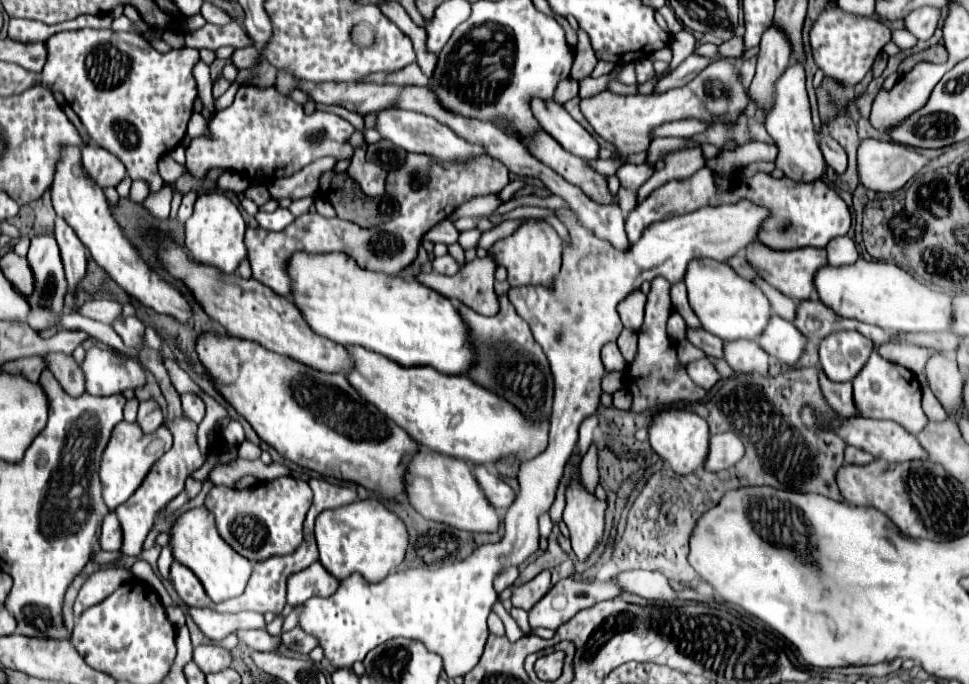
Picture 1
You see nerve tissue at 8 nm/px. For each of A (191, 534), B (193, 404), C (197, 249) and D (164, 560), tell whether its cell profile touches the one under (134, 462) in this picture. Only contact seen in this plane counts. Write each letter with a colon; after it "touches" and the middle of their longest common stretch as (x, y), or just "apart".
A: apart
B: apart
C: apart
D: apart

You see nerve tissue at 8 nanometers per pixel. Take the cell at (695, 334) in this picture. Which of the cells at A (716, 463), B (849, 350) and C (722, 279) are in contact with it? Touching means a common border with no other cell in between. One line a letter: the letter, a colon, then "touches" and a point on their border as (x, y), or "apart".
A: apart
B: apart
C: touches (712, 333)

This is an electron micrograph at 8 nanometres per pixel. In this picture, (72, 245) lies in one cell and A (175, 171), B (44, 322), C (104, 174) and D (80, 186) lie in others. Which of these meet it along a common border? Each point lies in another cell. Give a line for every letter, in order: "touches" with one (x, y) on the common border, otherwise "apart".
A: apart
B: touches (62, 263)
C: apart
D: touches (75, 233)

